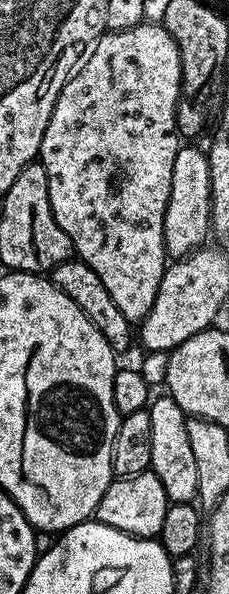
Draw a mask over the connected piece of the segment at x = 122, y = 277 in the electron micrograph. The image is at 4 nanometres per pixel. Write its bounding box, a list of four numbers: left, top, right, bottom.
[39,22,183,322]

